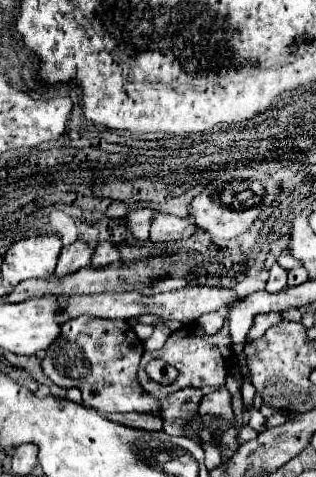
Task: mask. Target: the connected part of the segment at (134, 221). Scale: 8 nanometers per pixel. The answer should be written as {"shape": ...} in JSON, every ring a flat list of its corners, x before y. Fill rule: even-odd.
{"shape":[[134,209,124,217,124,225,134,235,134,239,138,239,138,241,148,239,152,215,154,215,152,209]]}

